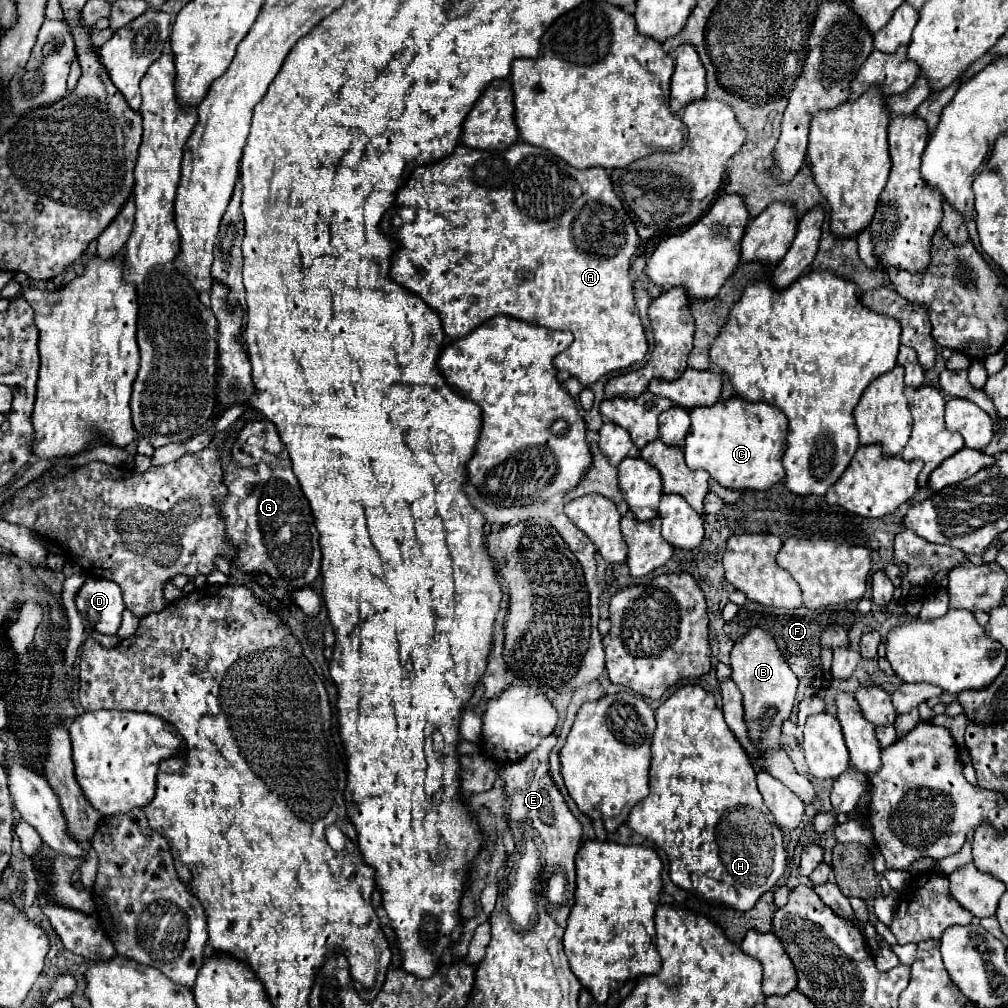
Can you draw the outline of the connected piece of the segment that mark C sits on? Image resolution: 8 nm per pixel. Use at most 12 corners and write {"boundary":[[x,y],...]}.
{"boundary":[[741,397],[689,411],[689,469],[763,491],[789,421]]}

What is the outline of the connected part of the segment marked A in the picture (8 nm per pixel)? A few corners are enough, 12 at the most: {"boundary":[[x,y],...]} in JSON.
{"boundary":[[519,141],[417,167],[391,279],[461,339],[575,339],[593,385],[647,353],[635,225],[605,169]]}

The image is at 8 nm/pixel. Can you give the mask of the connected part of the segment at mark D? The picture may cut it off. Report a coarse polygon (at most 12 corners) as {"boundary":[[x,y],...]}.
{"boundary":[[89,579],[75,605],[93,629],[115,635],[123,593],[117,583]]}

